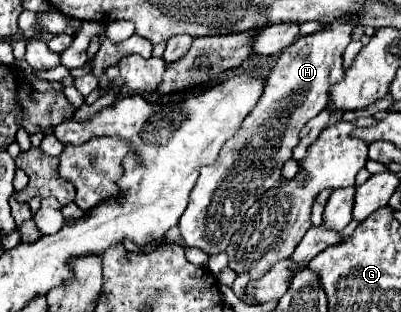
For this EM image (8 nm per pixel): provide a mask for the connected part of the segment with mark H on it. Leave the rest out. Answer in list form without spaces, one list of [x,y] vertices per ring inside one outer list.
[[[341,17],[331,25],[331,29],[305,35],[279,55],[251,115],[243,119],[239,131],[223,145],[219,161],[201,169],[197,185],[189,195],[189,205],[179,219],[185,245],[197,247],[207,255],[225,251],[231,231],[235,233],[239,229],[239,221],[247,209],[259,199],[259,195],[263,195],[263,191],[281,183],[281,167],[291,159],[291,149],[299,143],[299,131],[309,119],[325,109],[329,87],[343,79],[345,69],[341,67],[341,55],[351,43],[355,23],[349,21],[353,19],[357,17]]]

